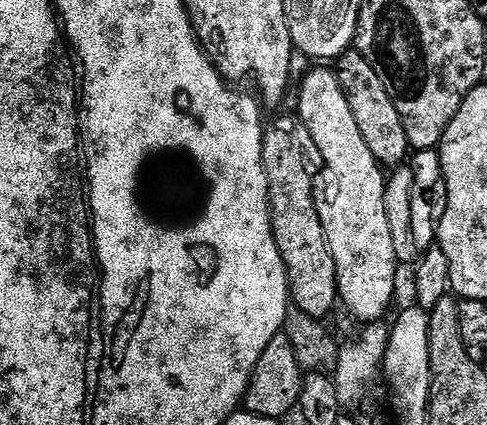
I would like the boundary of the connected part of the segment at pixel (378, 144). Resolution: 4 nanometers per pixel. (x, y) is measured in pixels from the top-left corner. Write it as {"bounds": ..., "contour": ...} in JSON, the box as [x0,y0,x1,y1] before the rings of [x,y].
{"bounds":[335,47,411,166],"contour":[[[350,47],[342,57],[337,58],[335,72],[339,79],[339,87],[343,87],[343,95],[347,95],[351,115],[355,115],[355,123],[364,141],[367,142],[371,155],[375,155],[378,165],[404,166],[411,153],[407,131],[403,131],[403,119],[399,111],[395,111],[395,103],[391,103],[391,95],[387,95],[387,87],[383,87],[383,79],[375,75],[375,67],[371,67],[371,63],[363,59],[363,55],[356,47]]]}

